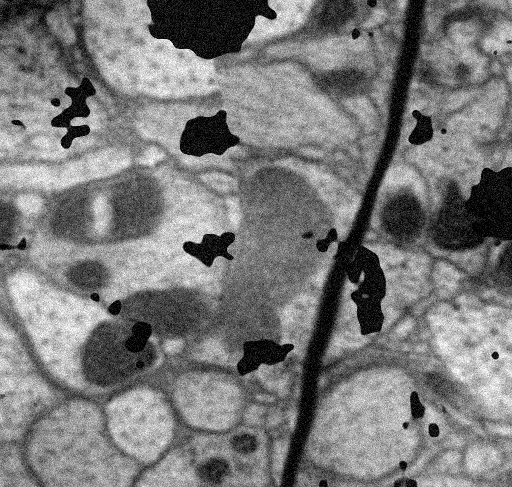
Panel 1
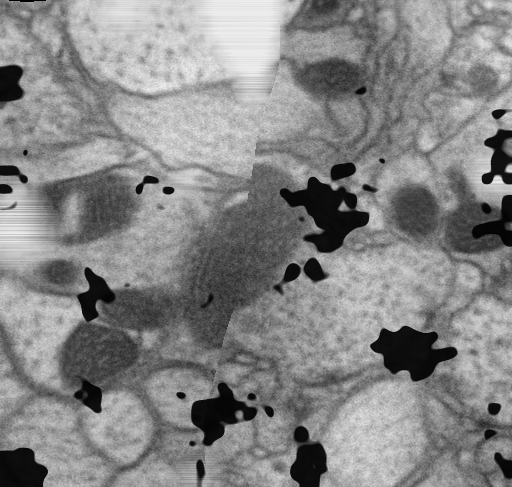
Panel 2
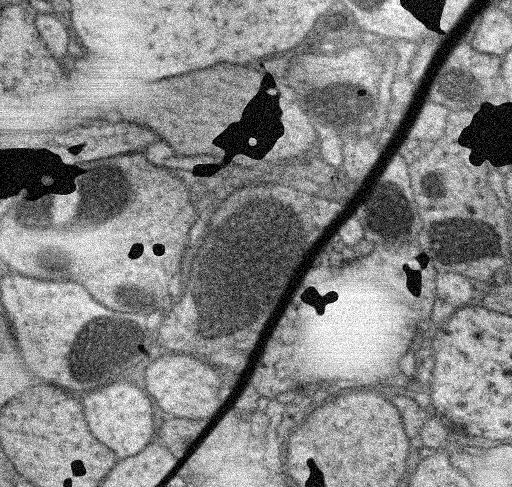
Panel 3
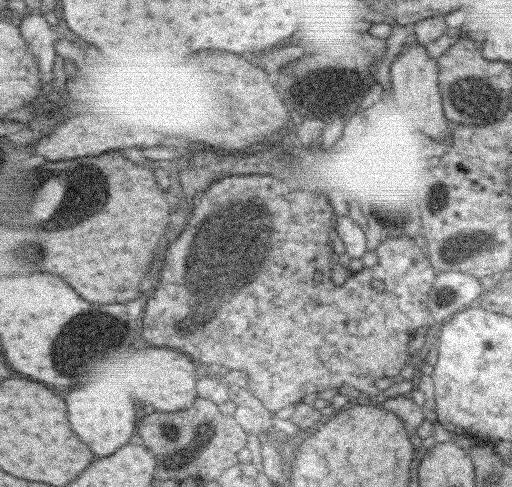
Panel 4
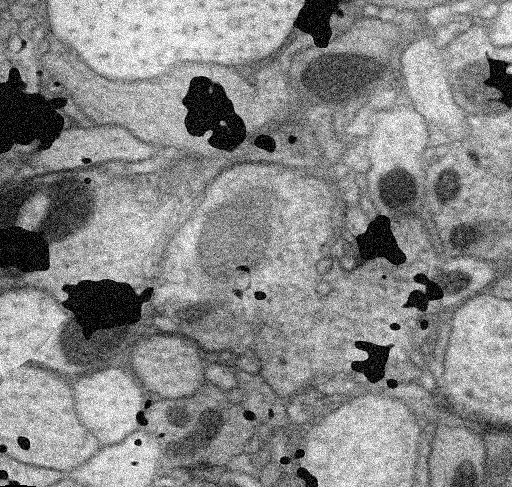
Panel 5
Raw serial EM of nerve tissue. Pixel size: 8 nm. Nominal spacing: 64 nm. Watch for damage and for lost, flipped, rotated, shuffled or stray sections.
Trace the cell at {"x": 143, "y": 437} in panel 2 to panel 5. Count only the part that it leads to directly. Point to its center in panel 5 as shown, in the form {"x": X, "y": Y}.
{"x": 109, "y": 404}

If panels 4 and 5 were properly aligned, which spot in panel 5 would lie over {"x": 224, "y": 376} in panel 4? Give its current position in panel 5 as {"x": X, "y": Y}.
{"x": 235, "y": 363}

